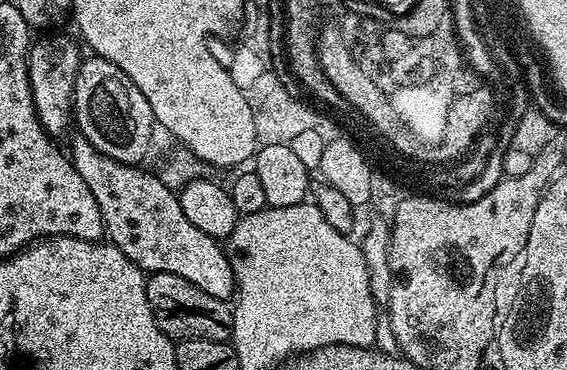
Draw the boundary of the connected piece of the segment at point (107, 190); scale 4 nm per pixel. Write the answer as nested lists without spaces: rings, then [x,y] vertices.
[[[77,135],[74,138],[73,146],[67,149],[68,156],[75,171],[79,171],[80,177],[83,178],[83,183],[87,183],[91,195],[95,195],[95,203],[99,203],[99,211],[105,224],[105,237],[111,244],[119,247],[119,251],[123,251],[123,255],[127,255],[127,259],[131,259],[131,263],[145,270],[146,274],[179,275],[187,279],[187,283],[199,287],[199,291],[207,291],[207,295],[220,301],[229,301],[237,288],[229,256],[225,254],[222,242],[218,238],[199,231],[199,227],[193,226],[187,215],[183,215],[180,196],[166,186],[156,172],[148,173],[145,167],[119,163],[111,159],[111,155],[103,155],[103,151],[91,147],[86,137]]]

